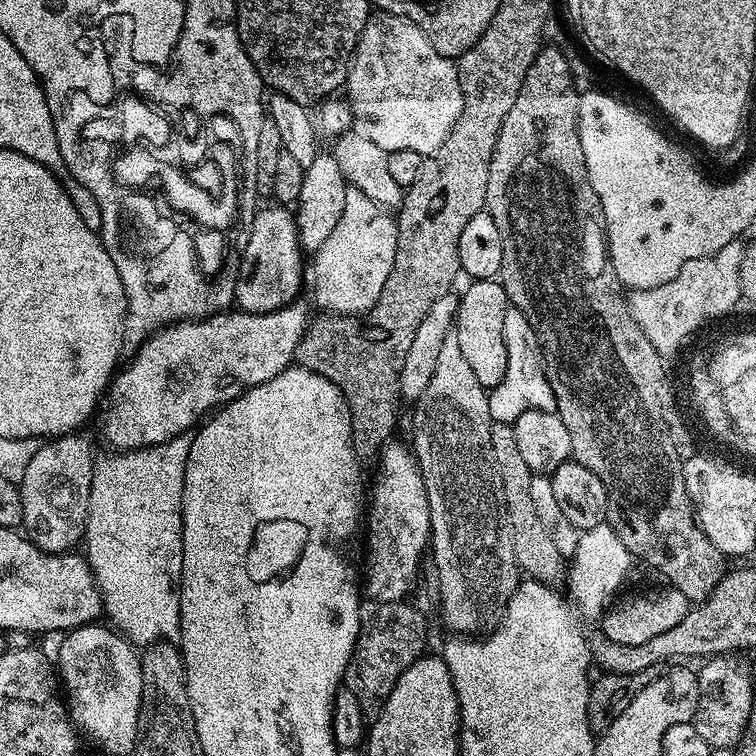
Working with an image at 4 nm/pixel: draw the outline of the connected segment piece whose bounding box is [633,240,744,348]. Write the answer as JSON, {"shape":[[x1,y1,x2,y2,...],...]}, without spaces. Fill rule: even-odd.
{"shape":[[740,240,730,242,718,250,711,260,699,260,688,264,675,283,668,284,659,291,645,292,633,301,637,319,640,320,648,335,656,344,669,348,679,344,681,337,701,321,722,313,725,309,741,303,738,266,742,266,744,244]]}

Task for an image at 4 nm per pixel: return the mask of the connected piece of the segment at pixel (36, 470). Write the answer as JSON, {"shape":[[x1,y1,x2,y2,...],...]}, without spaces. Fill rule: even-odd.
{"shape":[[65,434,41,443,40,449,26,466,26,474,19,482,20,501,22,502,22,528,44,552,57,553,75,549,84,534,84,521,88,518,88,499,92,489,92,444,81,434]]}

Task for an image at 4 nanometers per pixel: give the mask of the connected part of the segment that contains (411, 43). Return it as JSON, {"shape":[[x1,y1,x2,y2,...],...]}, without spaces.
{"shape":[[388,12,369,15,356,47,356,54,352,57,347,92,346,100,352,109,355,123,362,129,364,136,370,138,370,142,382,146,386,153,414,150,423,157,438,150,438,146,446,142,454,122,458,122,458,114,462,114,464,101,457,61,438,54,430,38,426,38,426,34,418,30,418,26,414,26,409,20,403,20,401,16,391,16]]}

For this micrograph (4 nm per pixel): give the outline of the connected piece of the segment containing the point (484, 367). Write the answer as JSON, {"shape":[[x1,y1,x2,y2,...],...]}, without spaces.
{"shape":[[499,279,472,280,469,288,465,292,459,293,460,304,456,308,456,322,454,334,458,338,458,346,462,349,462,354,466,358,466,363,470,365,470,370,474,370,474,378,486,390,491,390,506,378,506,338,504,337,502,326,506,323,506,310,509,308,508,295,506,290,500,285]]}

